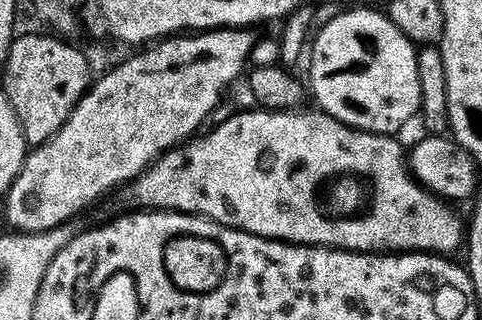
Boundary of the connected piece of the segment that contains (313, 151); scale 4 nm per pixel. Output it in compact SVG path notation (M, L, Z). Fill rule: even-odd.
M318 108L254 109L229 115L208 134L192 136L155 159L126 183L132 207L199 214L222 226L274 238L277 242L329 246L353 250L356 254L434 252L447 256L452 253L450 250L464 245L464 219L463 222L459 219L458 212L451 207L454 205L415 181L405 146L403 150L398 137L357 130Z

